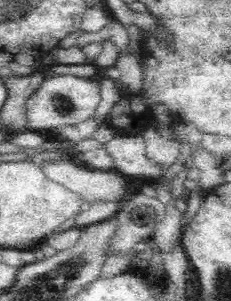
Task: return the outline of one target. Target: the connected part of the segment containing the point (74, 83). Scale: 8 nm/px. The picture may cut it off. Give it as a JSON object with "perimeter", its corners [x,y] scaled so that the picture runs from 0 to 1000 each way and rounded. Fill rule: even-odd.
{"perimeter":[[[229,249],[173,276],[134,319],[113,332],[108,415],[100,435],[234,432],[281,415],[333,415],[385,395],[433,342],[433,276],[390,259],[325,249]]]}

